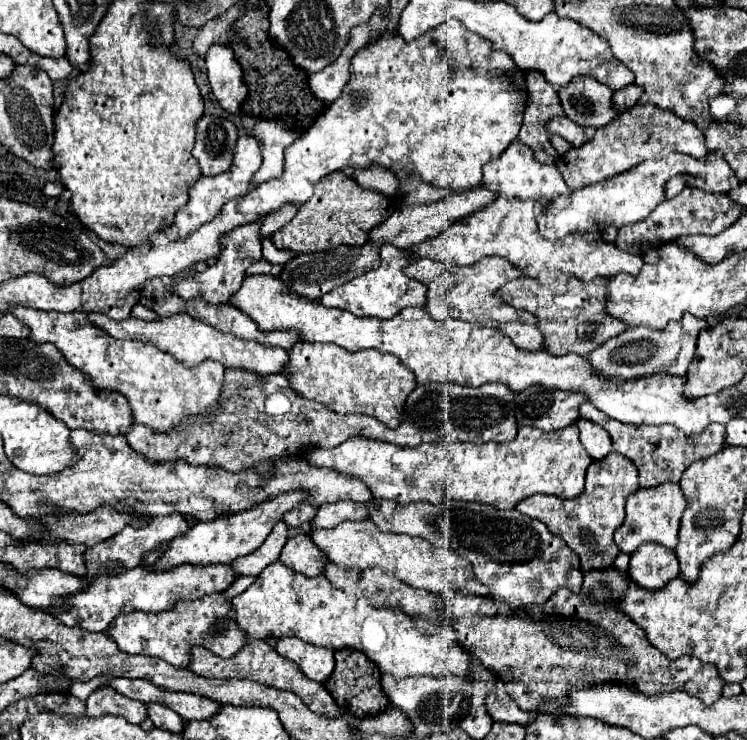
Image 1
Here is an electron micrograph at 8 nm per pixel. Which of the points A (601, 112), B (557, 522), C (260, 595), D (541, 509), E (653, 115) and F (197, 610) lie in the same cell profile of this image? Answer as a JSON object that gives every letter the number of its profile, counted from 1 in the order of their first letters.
{"A":1,"B":2,"C":3,"D":2,"E":4,"F":5}

